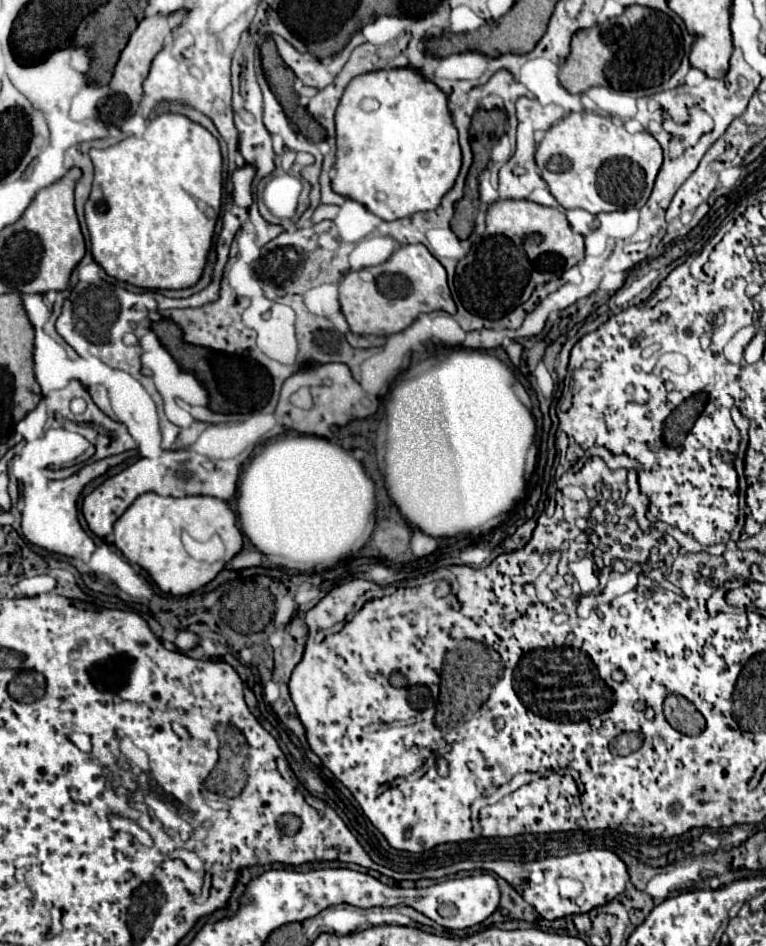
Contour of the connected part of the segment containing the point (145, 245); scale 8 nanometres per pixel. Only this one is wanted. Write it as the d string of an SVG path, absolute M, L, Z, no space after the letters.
M163 113L159 117L155 117L153 121L149 121L145 133L141 137L127 137L121 143L107 147L107 149L91 149L89 151L91 161L95 165L95 181L93 181L93 191L89 201L85 203L85 223L89 229L89 239L91 239L91 253L93 259L103 267L103 271L109 277L115 277L123 283L131 283L135 287L141 289L187 289L193 287L201 275L203 269L207 265L207 255L213 243L213 233L215 233L215 223L219 219L219 211L222 207L223 198L223 179L222 179L222 154L219 151L219 143L217 139L199 123L189 121L183 115L175 115L175 113Z

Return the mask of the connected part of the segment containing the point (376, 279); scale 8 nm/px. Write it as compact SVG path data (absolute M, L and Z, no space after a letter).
M421 243L401 245L385 263L349 271L339 283L339 305L355 335L393 335L407 329L417 315L447 311L455 315L445 267Z

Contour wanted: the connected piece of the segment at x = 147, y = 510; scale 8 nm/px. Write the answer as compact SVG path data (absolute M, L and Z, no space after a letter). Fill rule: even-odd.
M143 493L135 503L117 519L113 527L114 545L131 561L143 567L157 587L173 597L189 595L223 569L223 565L241 551L243 535L237 529L237 517L231 507L217 497L191 495L191 497L161 497L157 493ZM181 531L187 531L197 541L207 541L211 535L219 535L225 543L225 557L217 563L205 563L193 559L181 543Z

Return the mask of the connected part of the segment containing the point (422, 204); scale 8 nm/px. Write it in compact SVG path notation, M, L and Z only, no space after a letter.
M417 67L377 69L353 77L339 101L335 125L337 161L333 191L363 203L377 217L395 221L419 211L437 209L455 185L461 169L461 147L447 107L447 95L433 81L427 81Z

